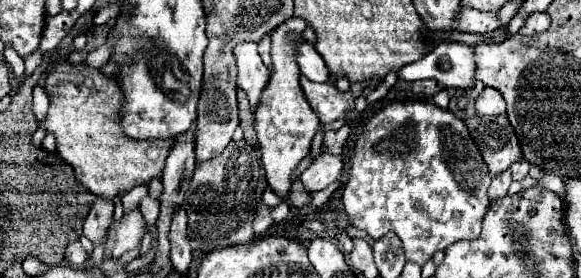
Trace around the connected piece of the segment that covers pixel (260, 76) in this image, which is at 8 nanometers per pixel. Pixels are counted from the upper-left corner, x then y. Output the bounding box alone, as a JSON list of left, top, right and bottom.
[235,43,271,107]

